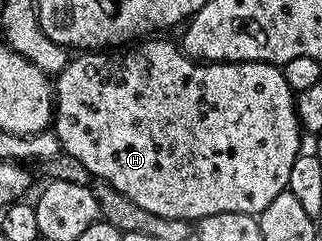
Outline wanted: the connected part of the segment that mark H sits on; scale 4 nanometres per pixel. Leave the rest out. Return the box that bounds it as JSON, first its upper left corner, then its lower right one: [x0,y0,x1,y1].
[53,38,301,222]

